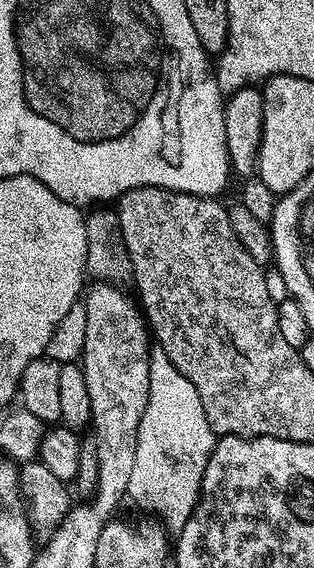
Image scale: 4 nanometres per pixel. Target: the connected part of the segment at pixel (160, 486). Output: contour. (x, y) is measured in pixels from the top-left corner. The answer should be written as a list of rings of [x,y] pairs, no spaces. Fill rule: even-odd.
[[[160,347],[149,351],[149,394],[135,443],[135,467],[131,470],[128,500],[142,505],[170,534],[183,531],[201,494],[203,475],[211,459],[215,435],[203,415],[203,403],[195,383],[167,359]]]

